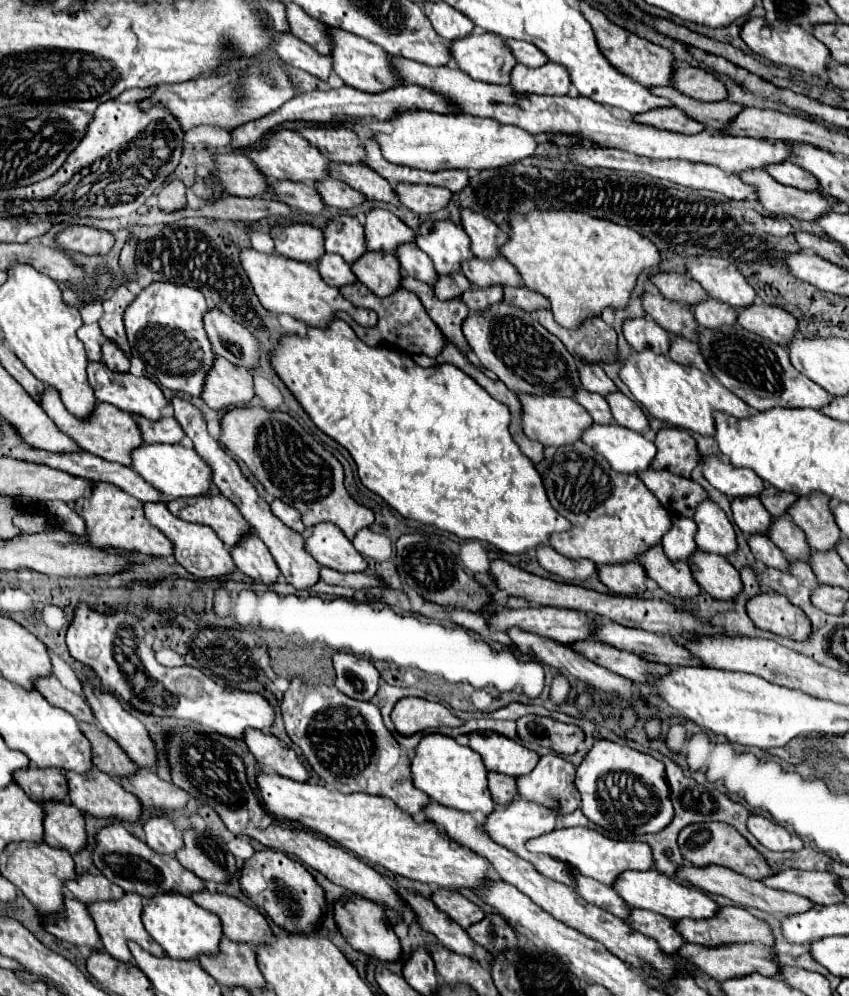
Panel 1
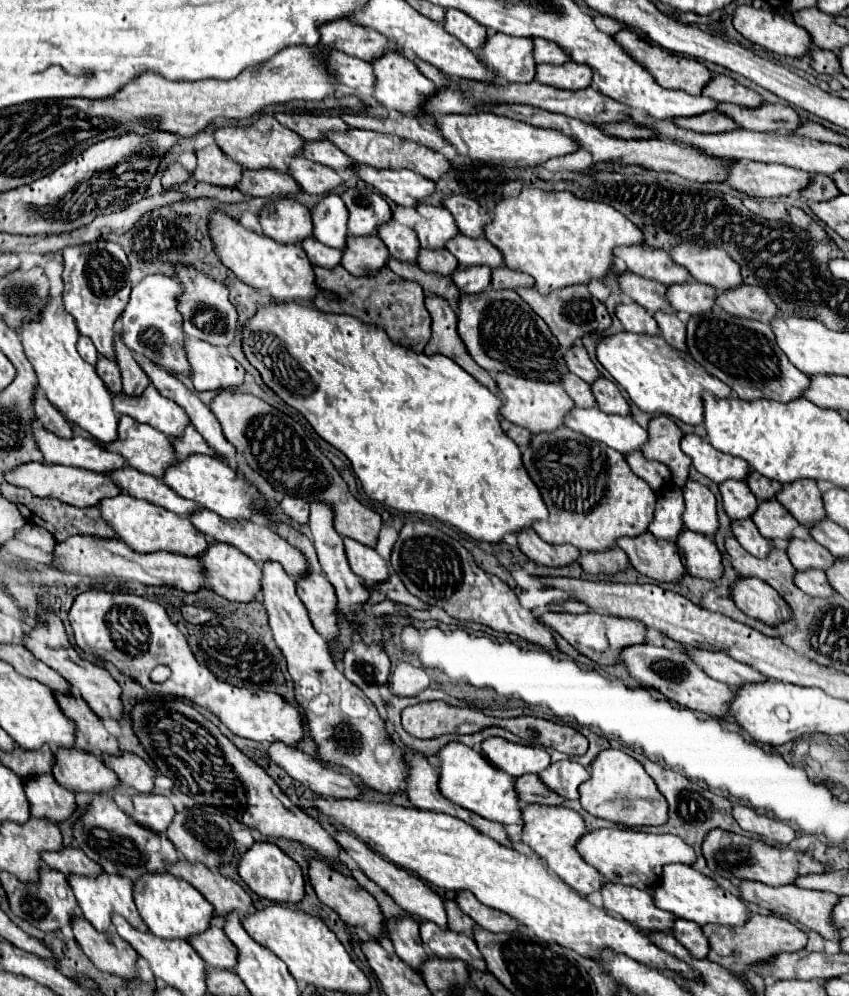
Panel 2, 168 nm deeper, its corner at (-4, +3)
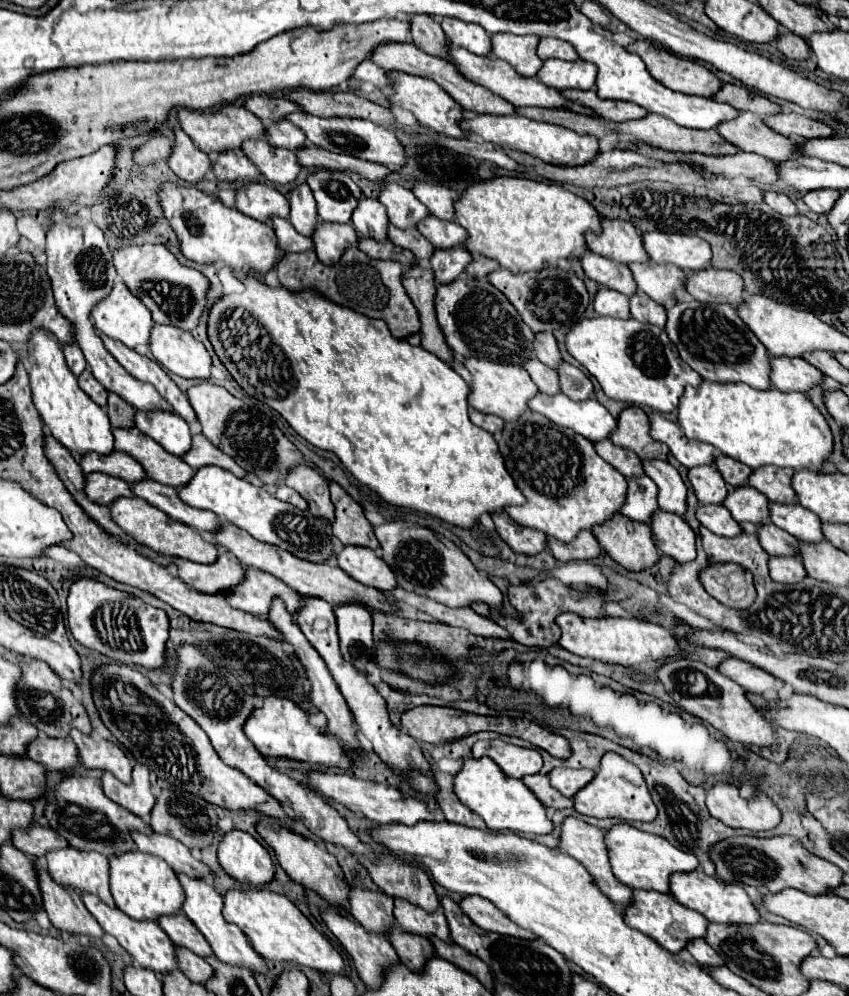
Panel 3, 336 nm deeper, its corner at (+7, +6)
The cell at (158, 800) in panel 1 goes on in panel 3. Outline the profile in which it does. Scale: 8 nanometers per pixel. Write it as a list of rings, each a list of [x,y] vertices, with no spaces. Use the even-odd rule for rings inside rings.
[[[73,729],[69,737],[75,741],[79,749],[79,759],[87,769],[103,769],[115,773],[119,781],[129,783],[131,777],[131,761],[125,757],[125,753],[111,741],[95,741],[91,735],[79,733]]]

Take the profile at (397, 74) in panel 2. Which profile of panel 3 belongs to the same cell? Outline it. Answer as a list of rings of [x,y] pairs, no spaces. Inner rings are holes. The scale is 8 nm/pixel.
[[[391,73],[391,81],[393,81],[393,89],[395,89],[395,95],[389,97],[391,103],[411,111],[423,127],[431,127],[433,131],[447,135],[447,137],[455,137],[455,139],[469,135],[469,133],[465,133],[465,129],[461,129],[463,107],[447,91],[443,91],[435,81],[407,75],[407,73]]]

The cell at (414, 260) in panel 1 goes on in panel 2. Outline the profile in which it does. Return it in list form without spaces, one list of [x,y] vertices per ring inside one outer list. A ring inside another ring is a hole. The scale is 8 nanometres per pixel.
[[[392,220],[392,222],[384,224],[384,228],[380,228],[378,236],[388,246],[390,256],[394,256],[402,262],[412,262],[412,264],[418,260],[420,242],[412,228],[406,228],[406,226],[398,224],[396,220]]]

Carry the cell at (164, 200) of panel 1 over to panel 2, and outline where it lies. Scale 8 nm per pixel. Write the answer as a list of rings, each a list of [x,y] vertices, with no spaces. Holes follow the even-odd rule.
[[[176,162],[176,164],[170,164],[166,170],[164,170],[164,176],[162,176],[162,184],[164,188],[172,188],[176,184],[184,184],[190,180],[190,174]]]

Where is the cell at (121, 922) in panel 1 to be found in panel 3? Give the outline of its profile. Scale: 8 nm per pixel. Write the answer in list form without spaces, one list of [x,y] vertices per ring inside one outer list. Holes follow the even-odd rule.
[[[75,847],[55,849],[45,855],[51,877],[61,885],[71,885],[77,891],[89,891],[103,903],[115,907],[109,891],[109,863],[97,851],[79,851]]]

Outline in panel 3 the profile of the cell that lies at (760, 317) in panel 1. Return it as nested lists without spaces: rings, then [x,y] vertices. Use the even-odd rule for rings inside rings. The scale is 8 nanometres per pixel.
[[[715,267],[691,273],[685,281],[685,289],[701,303],[729,303],[735,307],[743,301],[741,277]]]

